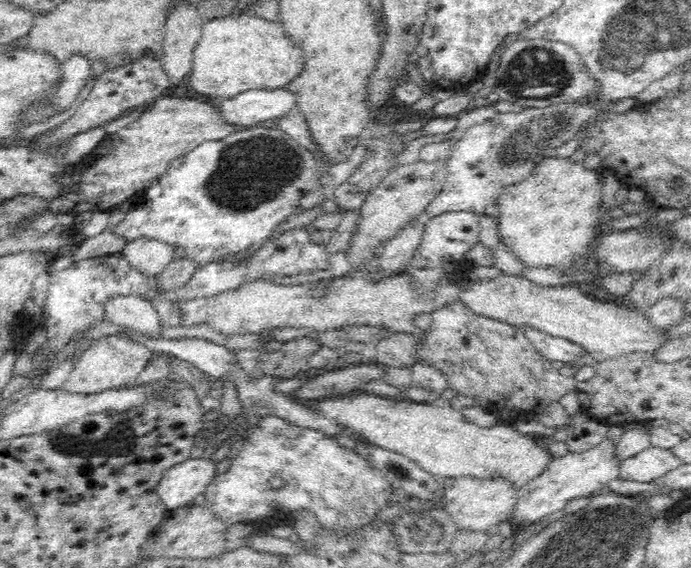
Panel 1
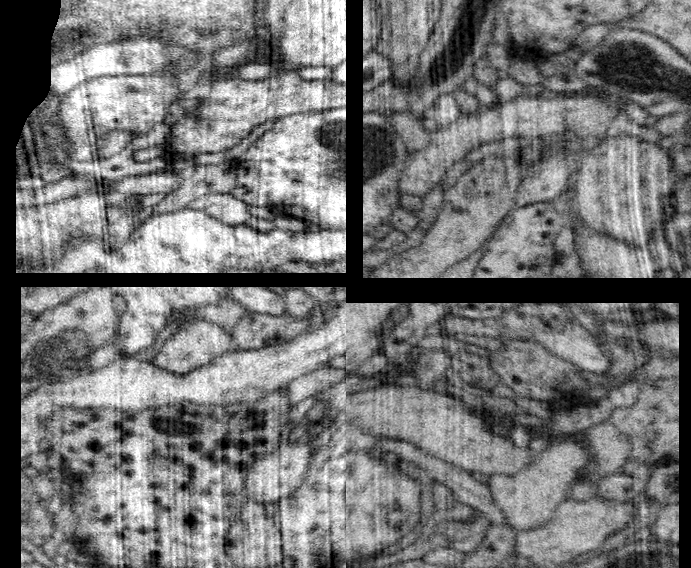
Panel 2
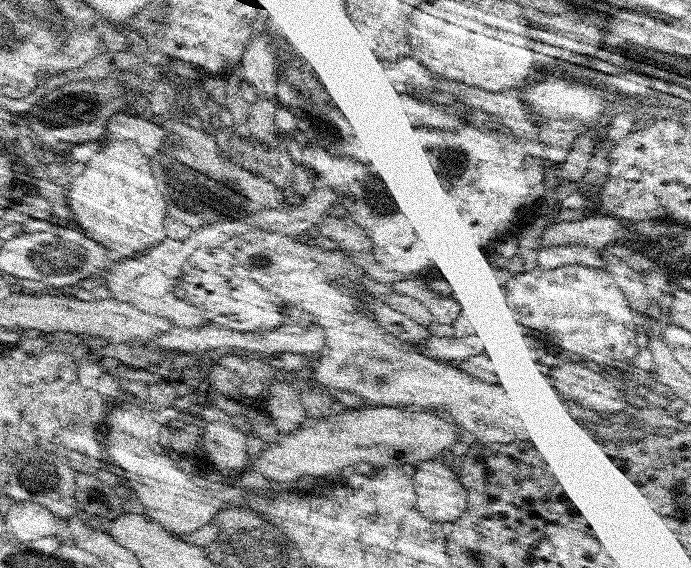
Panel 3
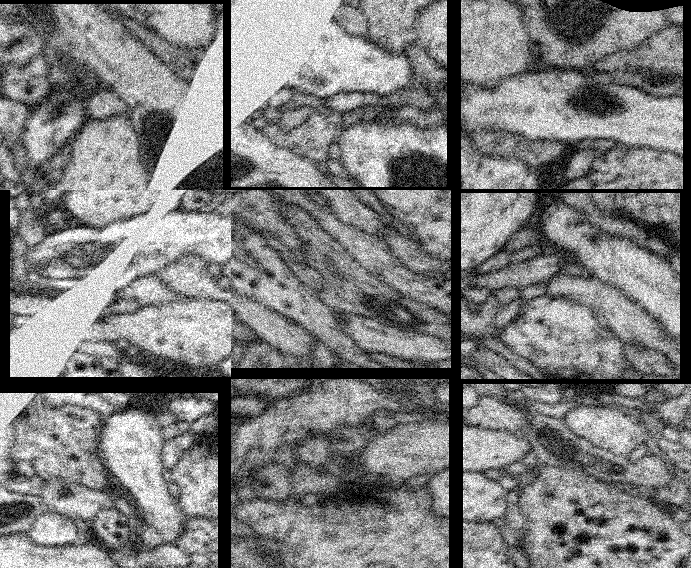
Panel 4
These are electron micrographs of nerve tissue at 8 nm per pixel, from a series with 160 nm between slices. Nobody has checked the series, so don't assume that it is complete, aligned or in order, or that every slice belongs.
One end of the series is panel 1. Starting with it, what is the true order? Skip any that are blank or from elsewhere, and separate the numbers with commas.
1, 2, 3, 4

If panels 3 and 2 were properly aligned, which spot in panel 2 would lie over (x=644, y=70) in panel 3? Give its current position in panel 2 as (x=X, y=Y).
(x=168, y=38)

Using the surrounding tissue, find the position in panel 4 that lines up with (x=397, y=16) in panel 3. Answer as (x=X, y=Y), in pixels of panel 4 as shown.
(x=408, y=21)

